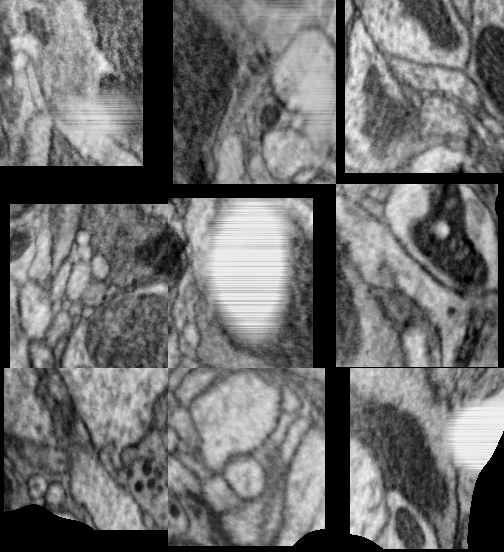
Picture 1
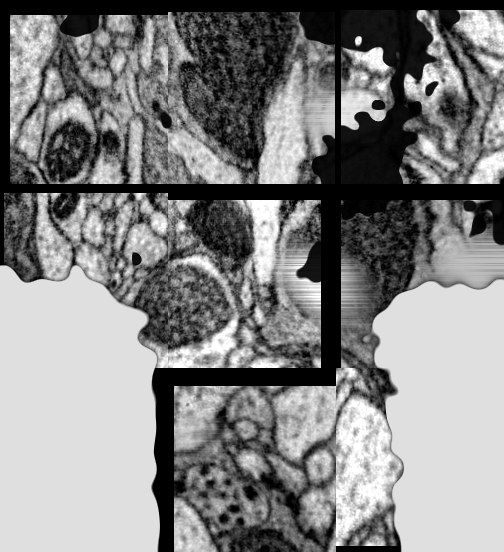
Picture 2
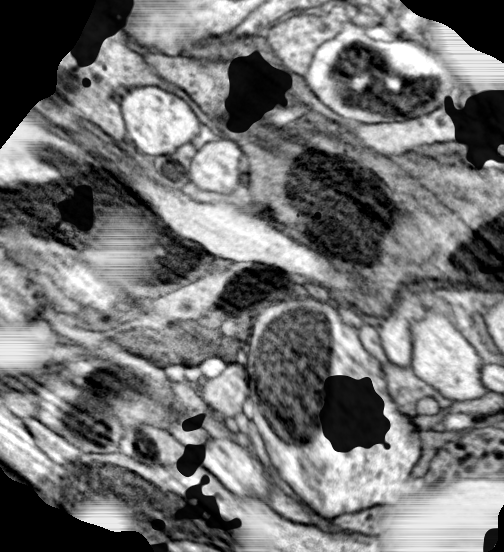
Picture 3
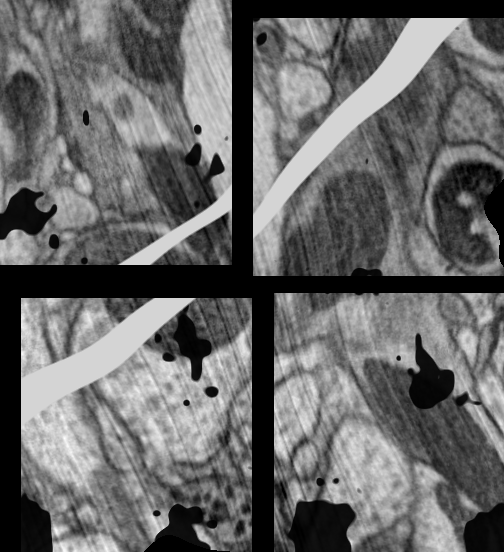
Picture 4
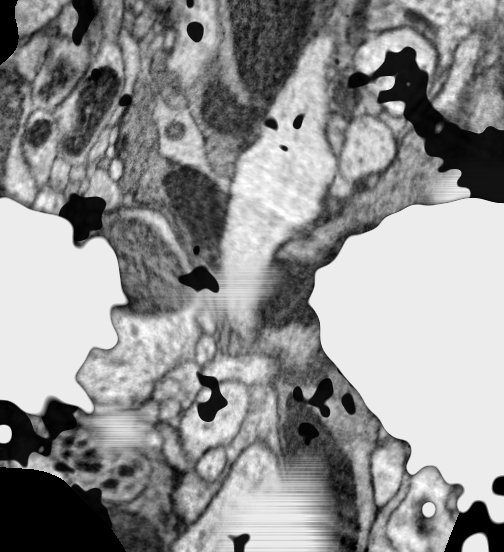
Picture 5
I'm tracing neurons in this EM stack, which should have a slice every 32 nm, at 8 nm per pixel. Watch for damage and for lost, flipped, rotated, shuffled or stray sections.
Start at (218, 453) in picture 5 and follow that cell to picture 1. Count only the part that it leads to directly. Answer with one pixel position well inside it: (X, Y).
(247, 476)

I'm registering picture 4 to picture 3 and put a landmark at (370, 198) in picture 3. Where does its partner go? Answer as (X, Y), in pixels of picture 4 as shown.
(357, 263)

